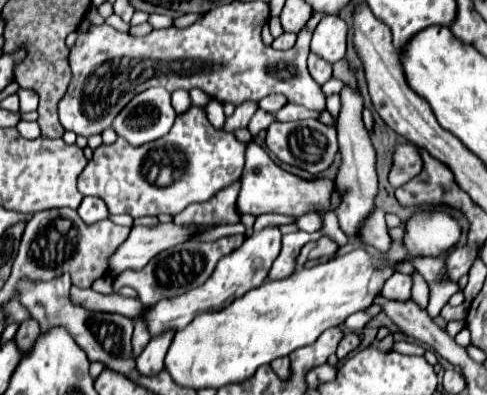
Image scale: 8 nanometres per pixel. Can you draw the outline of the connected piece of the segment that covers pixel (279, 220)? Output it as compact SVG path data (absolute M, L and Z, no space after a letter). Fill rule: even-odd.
M282 214L260 215L260 219L256 221L256 227L254 227L254 231L262 231L262 229L264 229L264 227L268 227L268 225L292 224L295 223L297 219L298 217L286 216Z

